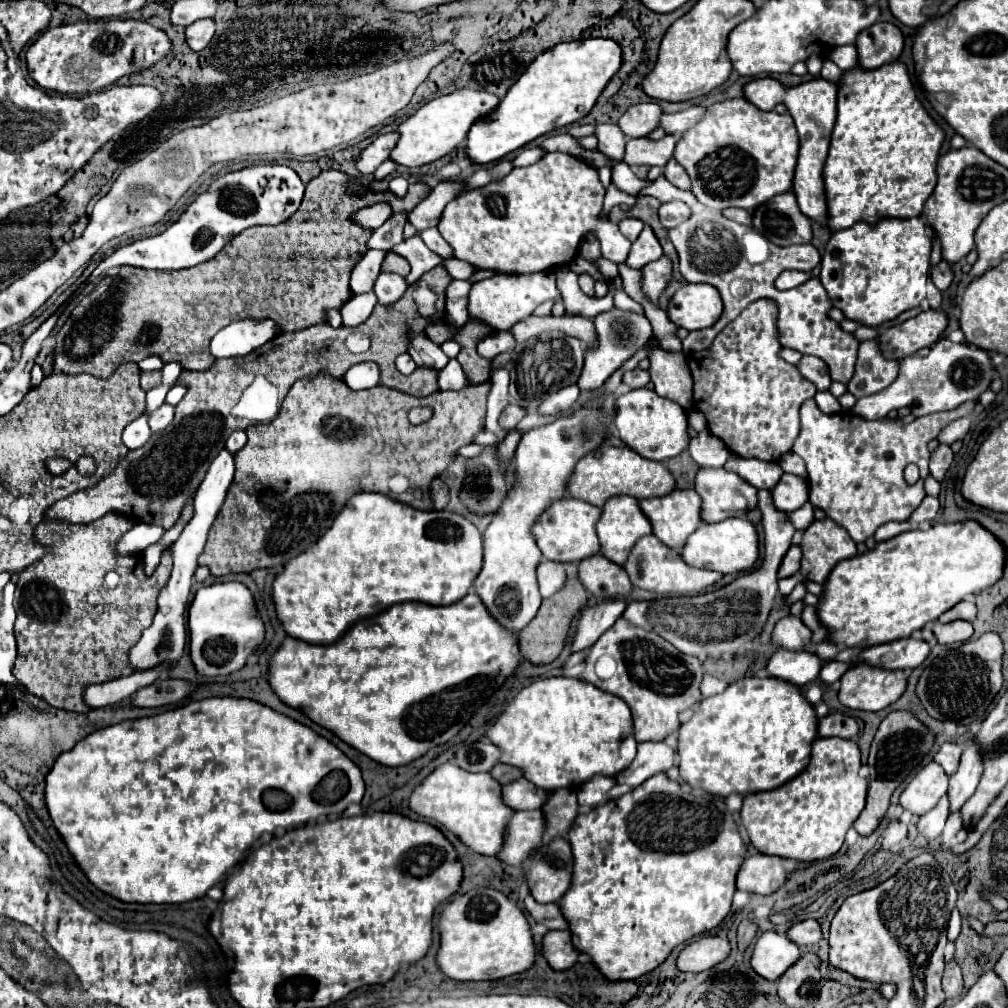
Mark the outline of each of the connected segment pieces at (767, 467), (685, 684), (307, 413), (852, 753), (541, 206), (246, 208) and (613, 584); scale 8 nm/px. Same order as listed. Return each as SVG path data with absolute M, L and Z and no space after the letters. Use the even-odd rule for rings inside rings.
M732 458L726 464L728 470L738 472L746 482L750 482L758 490L772 489L784 474L776 462L762 462L762 460L746 460L746 458Z
M620 618L608 632L600 636L596 644L590 646L584 662L586 670L578 676L580 680L612 692L630 706L636 742L664 740L668 732L678 730L680 714L686 712L700 696L702 666L698 658L682 654L658 634L644 628L634 628L634 624L624 618ZM602 654L610 654L618 662L618 670L610 680L600 680L594 672L594 664Z
M322 374L312 380L298 380L286 394L276 420L252 424L246 430L248 442L234 454L236 474L210 528L198 566L208 566L212 576L252 572L258 568L282 568L288 560L310 548L330 528L340 508L360 492L380 492L412 508L432 510L428 486L448 468L458 448L470 444L474 434L484 430L488 390L490 382L484 382L466 386L460 392L434 392L426 398L414 398L386 386L354 392L342 380L330 380L330 376ZM414 406L430 406L434 410L432 418L420 426L412 426L408 410ZM396 474L410 480L410 488L404 494L394 494L388 486L388 480Z
M816 738L810 762L796 778L780 788L744 796L740 822L752 846L768 856L780 856L800 862L814 862L834 856L848 828L864 808L868 780L858 774L858 744L844 738Z
M566 152L544 154L536 164L526 168L514 168L502 180L490 182L482 188L456 196L442 212L438 230L442 238L452 246L454 256L472 264L478 270L496 270L496 274L534 274L554 270L572 262L578 254L578 246L586 234L594 234L600 242L600 252L606 260L622 264L630 252L630 240L626 240L618 224L602 220L606 188L598 178L598 170Z
M258 164L236 172L222 174L210 182L210 186L186 208L186 212L162 234L136 240L128 246L120 246L108 258L104 258L92 272L92 278L102 276L112 266L138 266L152 270L184 270L214 258L226 242L250 226L274 226L288 220L300 206L304 196L304 184L298 174L282 164ZM274 186L290 186L290 192Z
M600 554L578 562L578 578L584 588L598 600L618 598L632 590L630 578L626 576L624 568L606 560Z

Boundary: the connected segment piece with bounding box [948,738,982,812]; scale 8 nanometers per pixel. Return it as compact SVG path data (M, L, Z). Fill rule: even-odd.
M970 738L966 750L962 752L958 770L950 776L948 794L952 812L960 810L962 804L974 794L980 778L982 778L982 750L978 748L976 738Z

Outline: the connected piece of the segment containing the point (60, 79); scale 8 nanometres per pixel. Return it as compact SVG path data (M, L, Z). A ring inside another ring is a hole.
M106 18L106 20L82 20L44 30L26 52L28 74L44 90L58 94L82 96L108 88L118 78L150 68L170 52L168 36L142 22L130 18Z

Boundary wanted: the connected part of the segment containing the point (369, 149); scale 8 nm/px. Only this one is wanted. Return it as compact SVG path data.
M390 132L390 134L382 134L378 136L372 144L368 144L362 154L356 158L356 168L362 174L372 174L388 156L390 150L396 146L398 142L398 134Z

